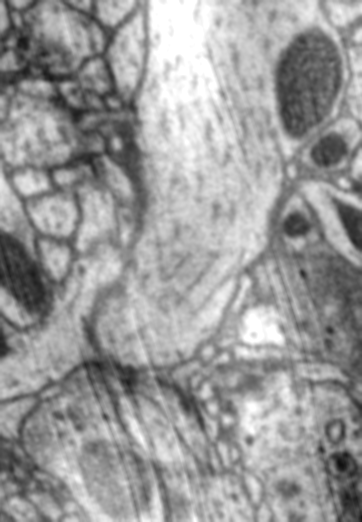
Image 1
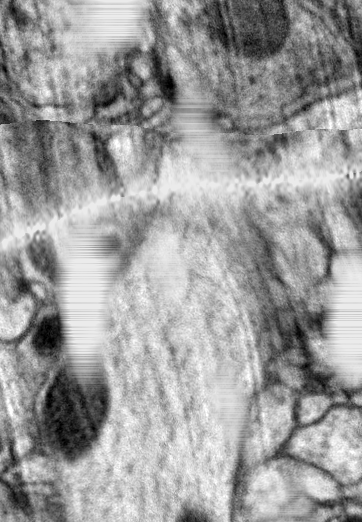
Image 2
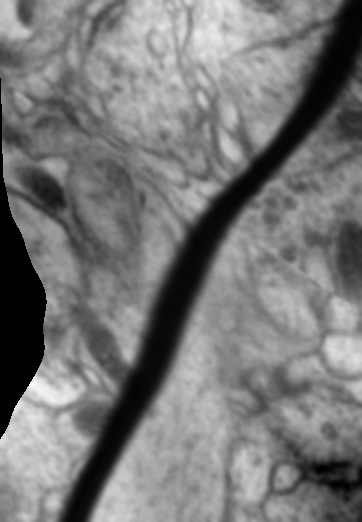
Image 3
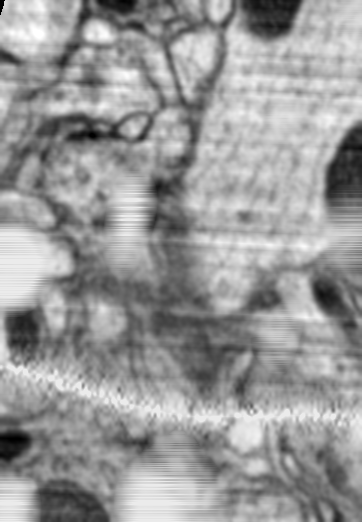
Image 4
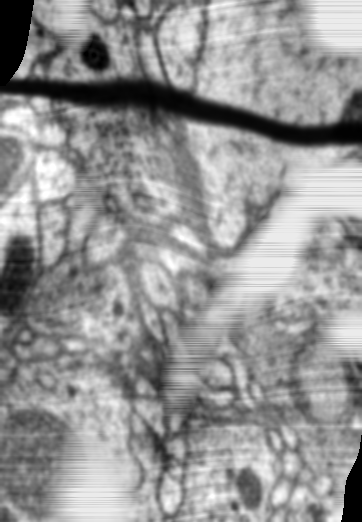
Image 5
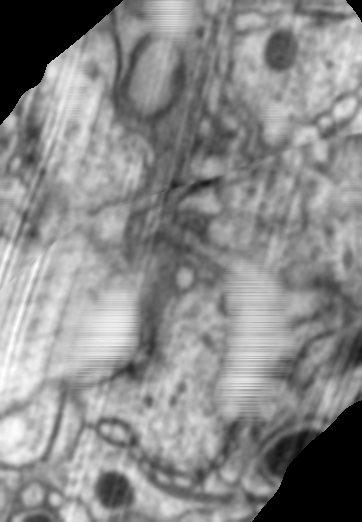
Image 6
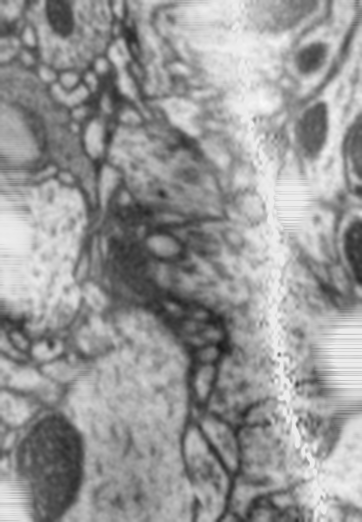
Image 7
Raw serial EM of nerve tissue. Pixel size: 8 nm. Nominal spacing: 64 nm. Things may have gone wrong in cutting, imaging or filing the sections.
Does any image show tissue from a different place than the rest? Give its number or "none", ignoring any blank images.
none

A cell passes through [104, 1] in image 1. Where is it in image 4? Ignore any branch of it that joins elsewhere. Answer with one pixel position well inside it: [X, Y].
[196, 53]

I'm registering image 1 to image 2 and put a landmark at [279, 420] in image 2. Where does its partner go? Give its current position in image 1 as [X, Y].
[120, 64]

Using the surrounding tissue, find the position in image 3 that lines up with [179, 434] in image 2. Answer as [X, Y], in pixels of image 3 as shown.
[162, 497]

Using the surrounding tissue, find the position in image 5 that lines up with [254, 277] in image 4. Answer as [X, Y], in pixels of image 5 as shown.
[250, 213]

